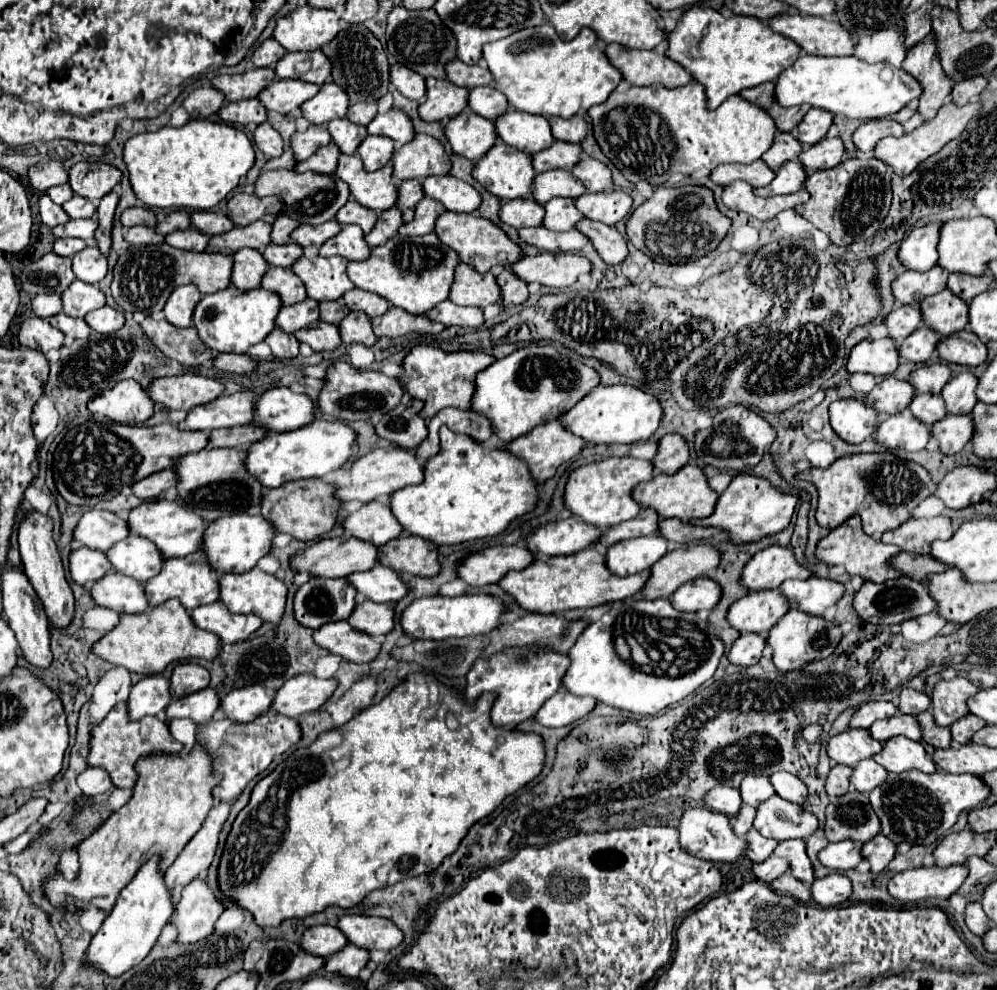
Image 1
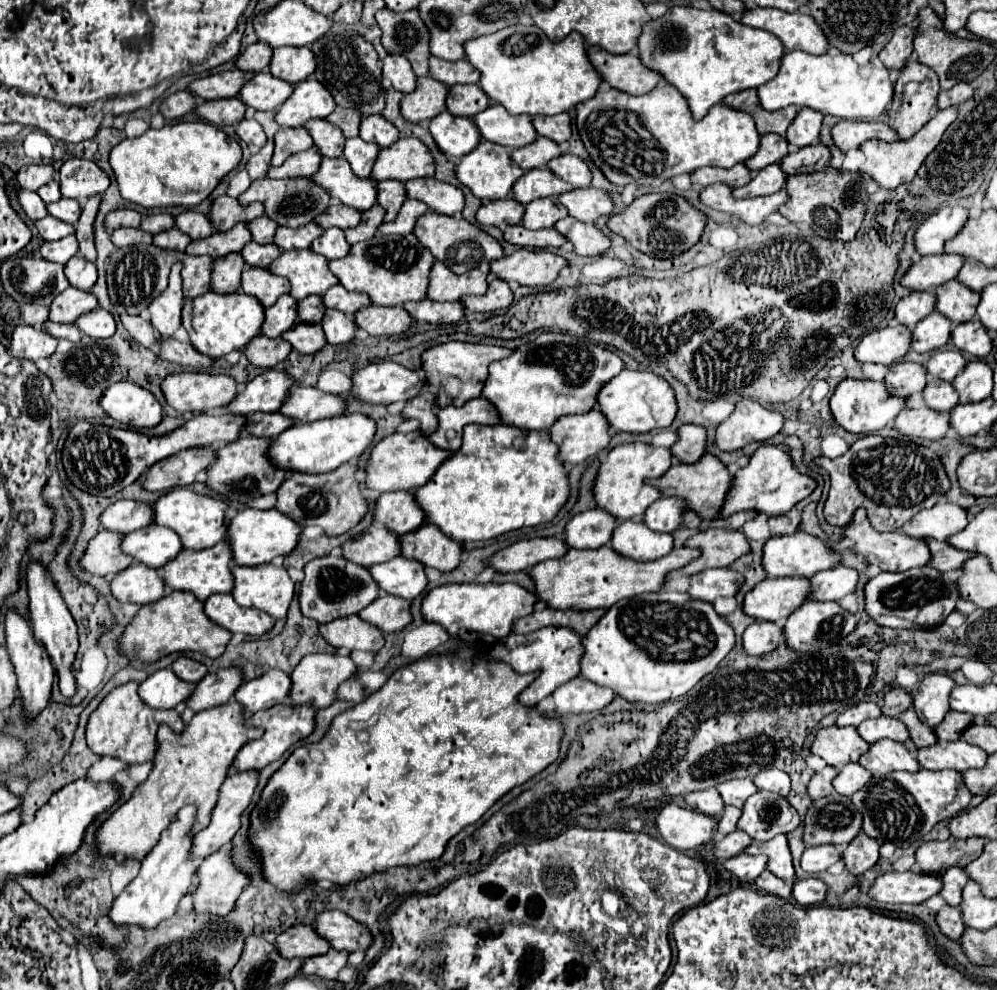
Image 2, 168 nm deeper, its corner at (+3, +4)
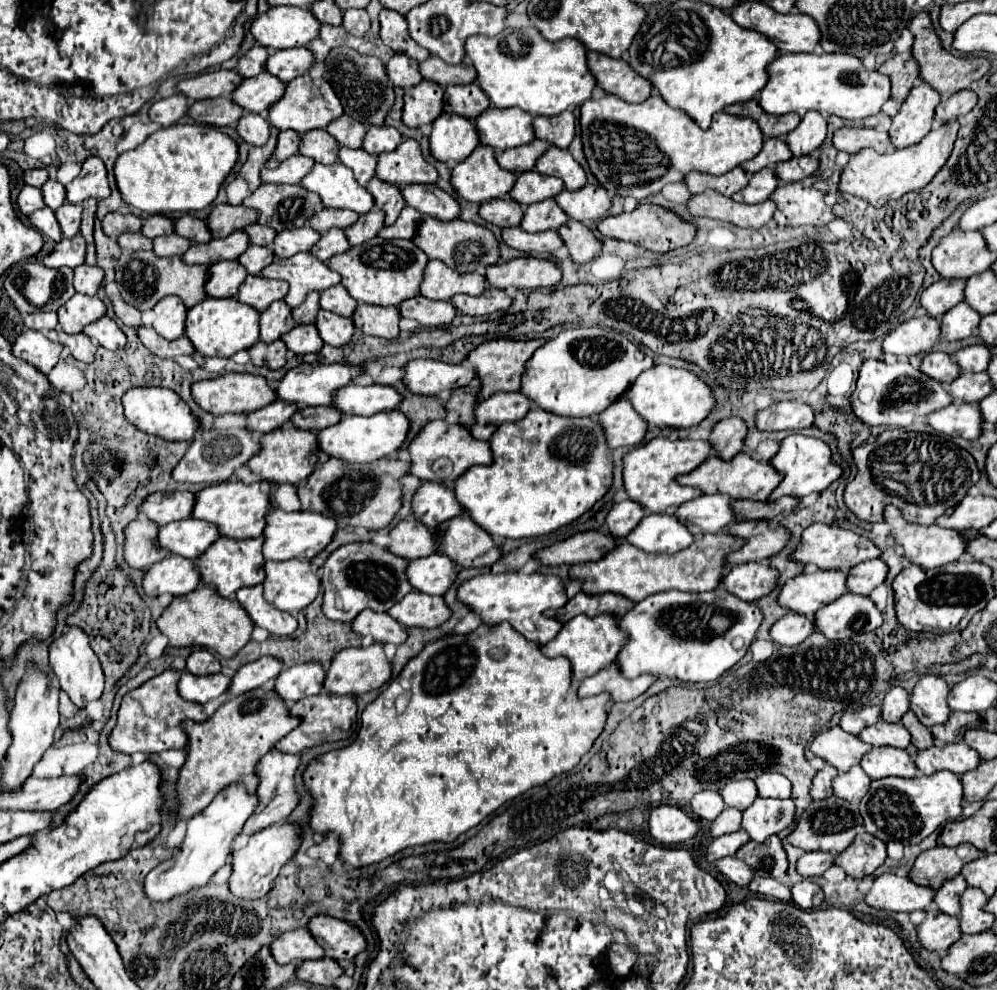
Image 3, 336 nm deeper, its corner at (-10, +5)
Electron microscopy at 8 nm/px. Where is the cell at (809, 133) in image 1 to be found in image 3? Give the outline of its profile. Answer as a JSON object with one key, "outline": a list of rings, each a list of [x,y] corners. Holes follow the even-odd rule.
{"outline":[[[811,110],[801,118],[801,124],[793,132],[789,132],[787,144],[791,146],[791,152],[795,156],[815,154],[817,148],[823,144],[825,136],[827,120],[821,114],[815,114],[815,110]]]}

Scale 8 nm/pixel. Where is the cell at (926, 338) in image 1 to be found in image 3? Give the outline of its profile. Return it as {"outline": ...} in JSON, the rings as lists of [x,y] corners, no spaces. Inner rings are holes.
{"outline":[[[959,302],[955,308],[951,308],[943,320],[941,320],[941,338],[945,340],[963,340],[973,334],[977,328],[981,316],[971,310],[969,304]]]}

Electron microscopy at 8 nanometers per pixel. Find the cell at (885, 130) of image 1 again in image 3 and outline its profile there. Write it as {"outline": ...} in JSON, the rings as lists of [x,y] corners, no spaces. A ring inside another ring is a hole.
{"outline":[[[849,126],[835,130],[833,146],[849,154],[855,154],[863,148],[873,148],[879,154],[889,154],[895,150],[887,132],[881,132],[877,128],[849,128]]]}

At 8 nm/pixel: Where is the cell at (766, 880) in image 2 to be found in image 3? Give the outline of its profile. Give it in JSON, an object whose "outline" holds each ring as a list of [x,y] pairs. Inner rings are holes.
{"outline":[[[755,876],[749,884],[751,892],[757,892],[761,896],[767,896],[771,900],[781,900],[781,902],[789,902],[791,900],[791,890],[781,884],[775,878],[763,878],[763,876]]]}

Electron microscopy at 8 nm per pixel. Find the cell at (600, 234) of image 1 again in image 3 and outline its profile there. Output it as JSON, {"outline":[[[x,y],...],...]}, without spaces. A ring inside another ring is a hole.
{"outline":[[[569,220],[559,230],[561,238],[565,240],[565,246],[571,252],[571,258],[575,264],[587,264],[595,256],[601,254],[603,242],[593,234],[593,230],[577,220]]]}

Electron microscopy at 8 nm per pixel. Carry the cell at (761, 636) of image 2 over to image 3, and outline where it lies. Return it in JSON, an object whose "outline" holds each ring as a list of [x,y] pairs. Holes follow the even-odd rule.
{"outline":[[[789,612],[789,614],[785,614],[783,618],[779,618],[779,620],[771,626],[769,634],[771,634],[771,638],[773,638],[777,644],[781,644],[781,646],[797,646],[797,644],[801,644],[813,630],[815,630],[815,628],[813,628],[813,622],[811,622],[811,620],[807,620],[807,618],[801,616],[801,614]]]}

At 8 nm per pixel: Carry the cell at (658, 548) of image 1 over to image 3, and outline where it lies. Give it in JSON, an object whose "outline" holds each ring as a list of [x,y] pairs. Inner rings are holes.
{"outline":[[[649,514],[633,528],[627,542],[651,554],[675,554],[693,544],[693,536],[677,518]]]}

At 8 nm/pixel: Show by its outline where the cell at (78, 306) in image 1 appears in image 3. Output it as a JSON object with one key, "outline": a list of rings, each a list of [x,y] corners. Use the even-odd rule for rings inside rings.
{"outline":[[[75,294],[71,300],[67,300],[57,312],[59,312],[59,326],[67,334],[81,332],[87,324],[99,320],[105,316],[105,304],[97,296],[85,296]]]}

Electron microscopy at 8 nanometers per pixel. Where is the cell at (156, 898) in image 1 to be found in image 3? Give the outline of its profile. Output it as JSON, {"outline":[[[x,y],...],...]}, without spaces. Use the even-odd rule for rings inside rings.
{"outline":[[[231,784],[225,790],[221,790],[203,812],[199,812],[187,822],[187,834],[181,844],[181,850],[177,852],[179,856],[173,856],[161,862],[147,874],[145,886],[143,886],[145,896],[151,898],[151,902],[169,902],[175,896],[181,896],[195,888],[205,886],[209,878],[229,858],[231,842],[243,828],[243,822],[253,814],[255,806],[257,806],[255,794],[249,796],[241,784]]]}

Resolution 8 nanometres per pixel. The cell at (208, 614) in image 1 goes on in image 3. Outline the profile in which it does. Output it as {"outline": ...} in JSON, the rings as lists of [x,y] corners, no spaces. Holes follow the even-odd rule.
{"outline":[[[251,586],[237,592],[239,604],[245,608],[255,626],[269,630],[273,636],[289,636],[297,630],[297,618],[289,612],[281,612],[263,600],[263,588]]]}

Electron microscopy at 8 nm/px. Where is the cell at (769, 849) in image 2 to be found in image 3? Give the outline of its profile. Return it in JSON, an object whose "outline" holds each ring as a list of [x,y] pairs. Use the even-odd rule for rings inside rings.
{"outline":[[[771,836],[763,844],[747,842],[735,856],[747,862],[759,876],[773,876],[777,880],[783,880],[787,876],[789,862],[779,836]]]}

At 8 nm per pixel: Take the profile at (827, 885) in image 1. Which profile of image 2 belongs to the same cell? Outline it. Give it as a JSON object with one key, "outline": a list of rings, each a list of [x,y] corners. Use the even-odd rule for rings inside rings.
{"outline":[[[814,877],[804,879],[804,881],[796,881],[792,885],[792,897],[802,907],[820,905],[824,901],[824,893],[826,893],[826,885]]]}

